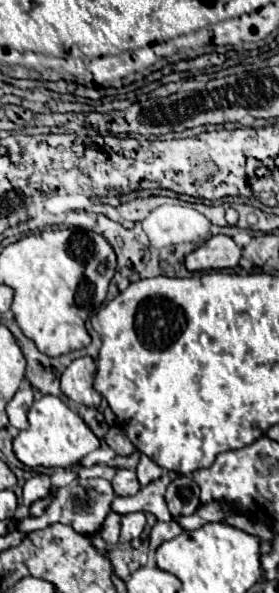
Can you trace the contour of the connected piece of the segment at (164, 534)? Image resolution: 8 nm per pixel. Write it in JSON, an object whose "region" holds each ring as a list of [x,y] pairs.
{"region":[[[171,520],[171,522],[157,522],[157,524],[153,526],[153,530],[151,530],[151,536],[149,536],[149,542],[151,542],[149,548],[151,548],[151,552],[153,552],[161,542],[179,536],[181,532],[183,532],[183,528],[181,528],[181,524],[179,524],[177,520]]]}

